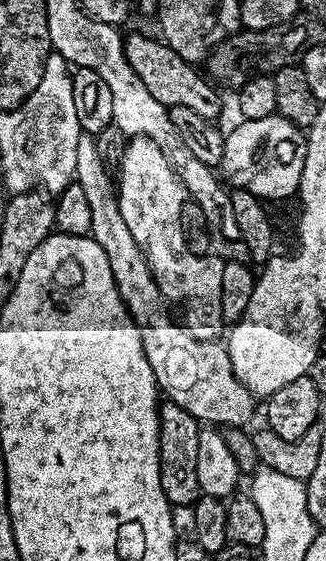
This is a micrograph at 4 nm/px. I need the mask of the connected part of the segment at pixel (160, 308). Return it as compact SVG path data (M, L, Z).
M82 134L77 143L77 167L74 182L81 185L85 198L89 201L89 214L93 220L90 238L95 239L97 245L101 245L105 257L109 257L109 269L113 269L113 281L117 285L117 293L121 297L129 317L135 322L139 330L141 345L145 351L145 357L149 361L149 369L153 369L153 377L160 392L170 402L181 405L181 409L185 409L185 413L193 413L193 417L199 420L200 424L214 425L216 428L223 426L246 428L251 414L255 411L256 396L251 395L237 381L237 377L233 373L231 358L222 342L205 343L193 337L173 314L172 308L164 299L161 289L145 261L145 253L137 245L137 241L133 241L133 233L129 233L129 225L125 225L125 217L121 217L116 180L105 169L101 156L97 153L94 138L90 135Z

